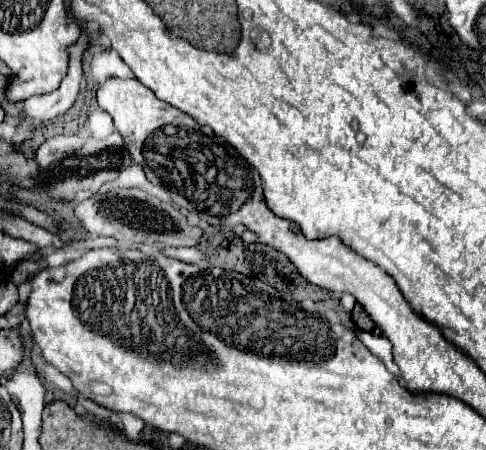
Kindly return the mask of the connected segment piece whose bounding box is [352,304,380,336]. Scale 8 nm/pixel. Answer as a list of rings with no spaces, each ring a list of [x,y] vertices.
[[[356,304],[356,306],[354,306],[354,310],[352,310],[352,318],[354,318],[354,322],[356,322],[356,326],[358,326],[360,330],[380,336],[380,328],[372,322],[372,318],[364,312],[364,308],[362,308],[360,304]]]

